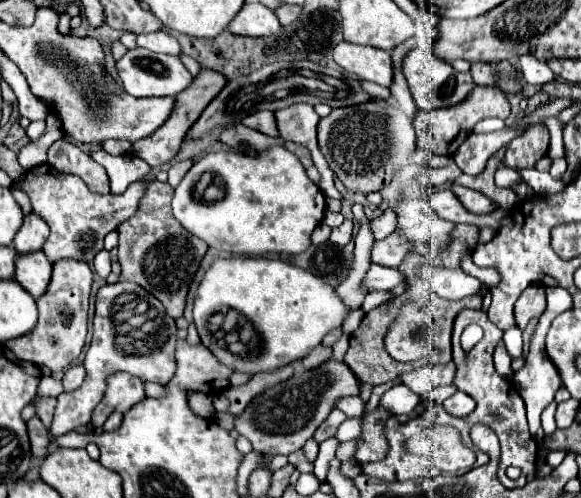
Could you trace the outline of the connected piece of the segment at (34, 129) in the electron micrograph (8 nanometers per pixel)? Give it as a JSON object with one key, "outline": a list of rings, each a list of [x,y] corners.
{"outline":[[[37,120],[37,122],[31,122],[31,124],[29,124],[27,136],[29,136],[31,142],[37,142],[43,134],[45,134],[45,120]]]}

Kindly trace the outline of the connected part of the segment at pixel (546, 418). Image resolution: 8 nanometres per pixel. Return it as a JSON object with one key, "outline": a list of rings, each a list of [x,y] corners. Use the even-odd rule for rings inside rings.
{"outline":[[[551,402],[545,410],[543,410],[543,430],[545,430],[545,436],[549,436],[557,426],[555,426],[555,408],[557,408],[557,402]]]}

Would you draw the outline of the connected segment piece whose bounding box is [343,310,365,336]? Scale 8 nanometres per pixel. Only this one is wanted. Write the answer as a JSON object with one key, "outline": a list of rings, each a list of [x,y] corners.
{"outline":[[[353,310],[353,314],[347,318],[347,322],[343,322],[343,334],[347,334],[347,336],[351,336],[357,328],[359,328],[359,324],[361,324],[361,318],[363,318],[365,314],[361,312],[361,310]]]}

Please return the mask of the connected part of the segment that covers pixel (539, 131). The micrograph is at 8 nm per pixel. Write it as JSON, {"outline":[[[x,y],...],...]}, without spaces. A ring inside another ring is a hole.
{"outline":[[[535,124],[533,128],[525,130],[521,136],[509,142],[503,162],[513,170],[535,168],[537,160],[541,160],[547,154],[547,148],[549,148],[549,130],[543,124]]]}

